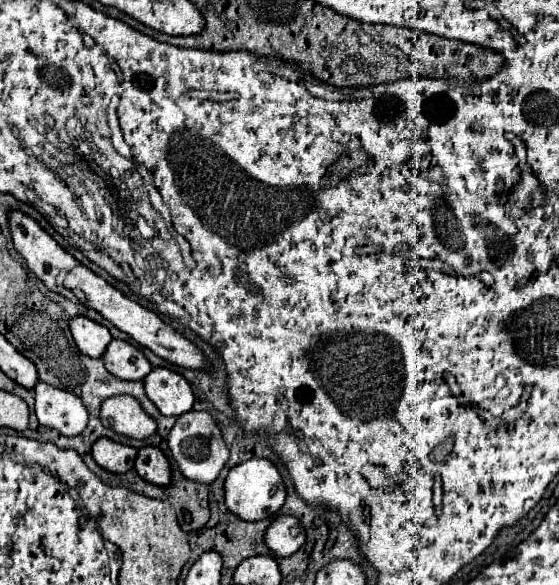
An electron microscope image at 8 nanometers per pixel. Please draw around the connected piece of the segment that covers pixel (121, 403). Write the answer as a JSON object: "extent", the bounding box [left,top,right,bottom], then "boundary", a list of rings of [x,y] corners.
{"extent":[101,396,157,438],"boundary":[[[131,396],[107,398],[101,406],[101,420],[117,434],[129,438],[149,438],[157,430],[157,422],[143,410],[139,400]]]}

